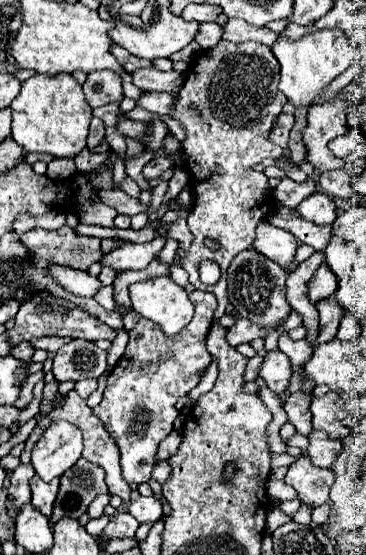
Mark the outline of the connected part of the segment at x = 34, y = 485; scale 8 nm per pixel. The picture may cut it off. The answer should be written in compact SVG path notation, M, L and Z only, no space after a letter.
M33 476L31 478L31 504L43 512L43 516L51 516L51 510L53 510L53 502L55 502L55 496L57 496L57 488L59 488L59 478L51 480L51 482L43 482L39 476Z

